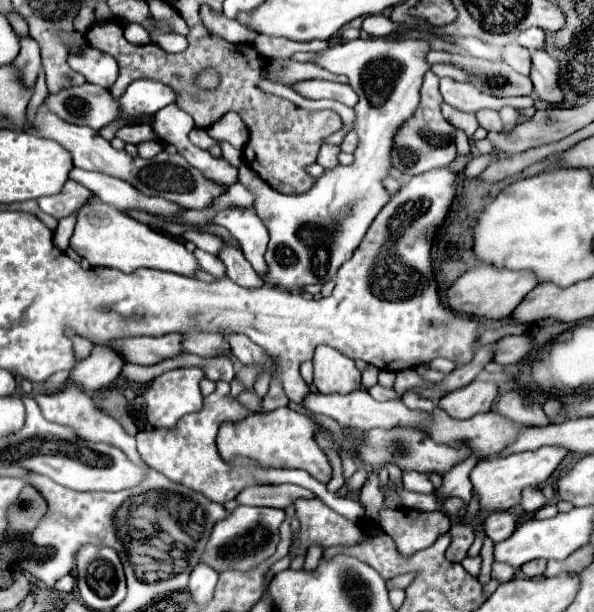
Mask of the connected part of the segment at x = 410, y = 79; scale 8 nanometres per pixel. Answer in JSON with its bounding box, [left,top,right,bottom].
[239,37,429,293]

